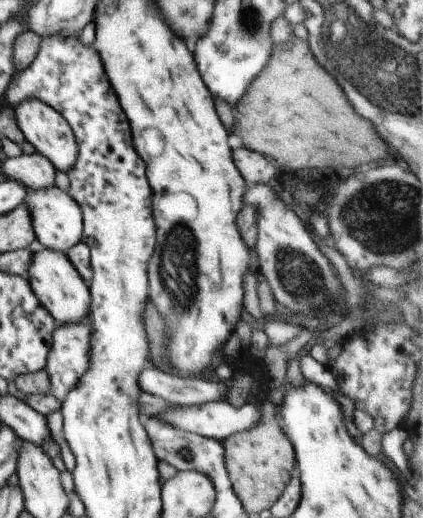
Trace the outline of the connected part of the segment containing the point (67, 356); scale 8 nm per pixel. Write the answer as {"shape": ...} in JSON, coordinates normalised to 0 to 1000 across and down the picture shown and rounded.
{"shape":[[[206,624],[135,627],[104,716],[123,745],[121,761],[144,778],[158,759],[182,745],[206,716],[210,678],[210,627]]]}

